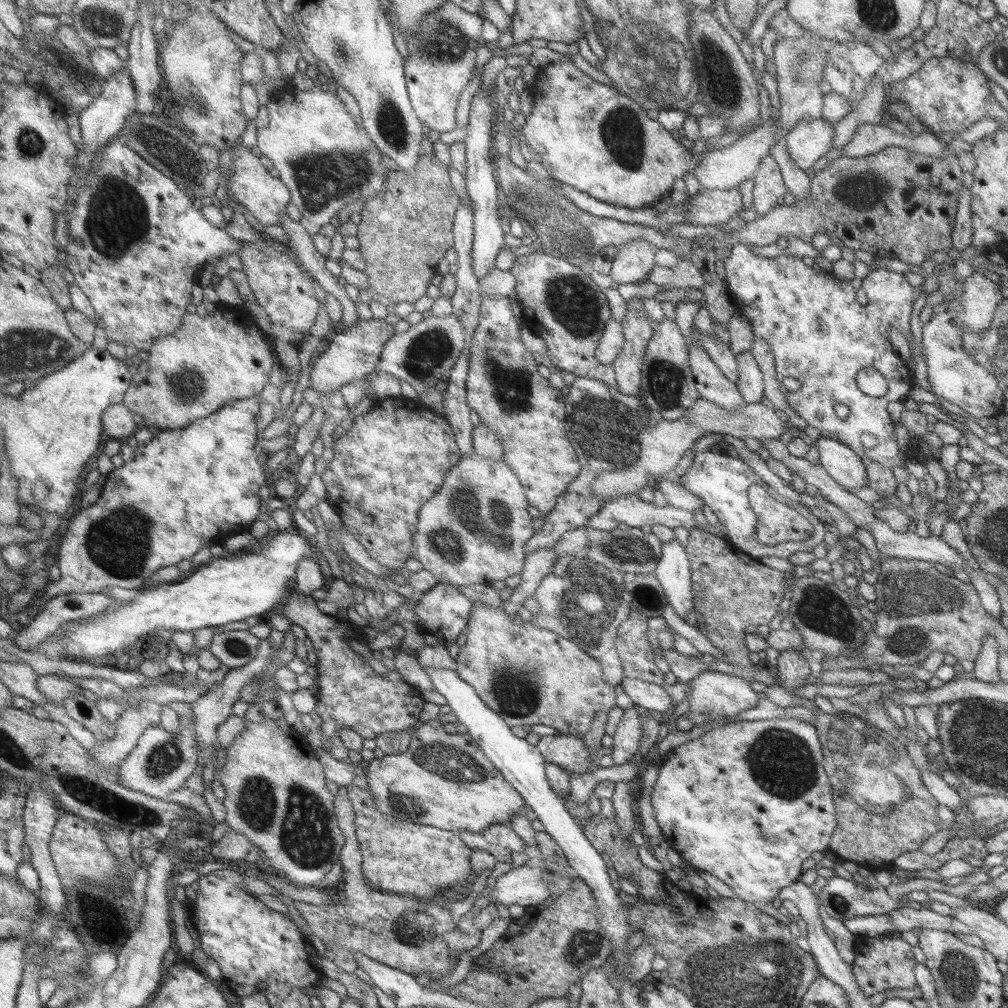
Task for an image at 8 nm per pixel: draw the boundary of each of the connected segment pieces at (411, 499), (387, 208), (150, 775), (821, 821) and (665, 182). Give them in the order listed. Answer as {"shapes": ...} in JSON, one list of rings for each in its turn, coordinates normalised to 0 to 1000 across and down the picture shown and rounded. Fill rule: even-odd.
{"shapes":[[[[389,394],[375,397],[366,410],[355,412],[350,424],[332,438],[332,453],[319,469],[325,486],[328,502],[337,510],[339,517],[345,521],[345,526],[353,530],[364,542],[365,548],[381,562],[391,565],[402,563],[403,558],[411,554],[411,530],[415,526],[418,506],[427,499],[438,487],[448,464],[457,459],[459,450],[454,440],[453,432],[444,414],[438,413],[431,406],[423,403],[417,397],[404,394]],[[339,500],[347,500],[371,514],[375,522],[361,522],[361,520],[347,520],[349,506]]],[[[421,154],[413,168],[393,168],[383,180],[383,188],[362,200],[355,237],[365,260],[362,269],[368,286],[358,290],[363,304],[374,299],[381,304],[419,298],[433,276],[442,250],[451,247],[451,219],[458,197],[448,184],[445,165],[431,155]]],[[[173,696],[170,702],[176,704],[180,713],[180,726],[171,728],[160,719],[150,721],[139,734],[138,740],[131,749],[123,755],[117,767],[120,776],[127,783],[139,785],[147,790],[168,794],[173,785],[185,781],[187,772],[194,766],[199,757],[197,731],[195,728],[195,712],[190,699],[183,696]]],[[[776,712],[767,714],[750,714],[747,716],[730,714],[725,718],[719,718],[700,726],[694,732],[685,734],[665,745],[659,756],[656,758],[651,772],[651,778],[647,780],[646,797],[649,805],[649,812],[657,824],[657,830],[667,836],[667,842],[675,847],[678,853],[685,855],[688,862],[702,865],[710,869],[712,873],[718,874],[727,885],[730,891],[748,896],[758,895],[765,897],[768,891],[772,890],[772,884],[792,874],[797,866],[796,855],[804,851],[808,845],[817,845],[821,842],[824,828],[830,819],[829,800],[826,793],[826,784],[822,773],[816,764],[816,745],[813,736],[812,726],[805,717],[794,714],[779,715]]],[[[560,60],[560,62],[553,62],[552,63],[535,66],[532,81],[525,85],[525,89],[529,96],[529,108],[522,117],[522,123],[517,125],[517,138],[524,143],[524,147],[526,147],[528,151],[532,154],[536,154],[538,157],[538,159],[536,159],[536,163],[542,167],[542,171],[544,171],[544,173],[548,173],[548,176],[552,177],[552,180],[555,182],[557,181],[559,184],[566,185],[575,190],[585,193],[591,198],[600,200],[601,202],[620,205],[623,207],[632,207],[634,203],[648,204],[656,196],[666,190],[667,183],[669,183],[669,179],[671,179],[671,177],[678,177],[680,173],[688,171],[690,164],[692,164],[692,160],[698,156],[698,152],[704,152],[704,150],[708,150],[708,148],[712,147],[711,145],[704,143],[704,145],[700,145],[697,151],[686,153],[686,151],[682,150],[681,146],[679,146],[675,140],[668,137],[664,129],[661,129],[661,127],[659,127],[652,119],[645,118],[641,114],[641,109],[639,109],[632,101],[629,101],[629,99],[615,93],[609,86],[591,81],[587,76],[573,68],[567,60]]]]}

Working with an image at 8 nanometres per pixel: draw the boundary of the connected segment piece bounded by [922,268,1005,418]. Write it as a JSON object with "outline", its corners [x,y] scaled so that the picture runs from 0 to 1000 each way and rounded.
{"outline":[[[971,266],[954,282],[955,292],[944,299],[927,303],[923,318],[916,323],[915,340],[921,363],[920,376],[926,391],[948,401],[956,409],[960,409],[962,414],[989,414],[995,410],[997,398],[991,377],[958,352],[953,336],[956,328],[974,332],[980,325],[984,325],[988,305],[996,295],[989,277]]]}

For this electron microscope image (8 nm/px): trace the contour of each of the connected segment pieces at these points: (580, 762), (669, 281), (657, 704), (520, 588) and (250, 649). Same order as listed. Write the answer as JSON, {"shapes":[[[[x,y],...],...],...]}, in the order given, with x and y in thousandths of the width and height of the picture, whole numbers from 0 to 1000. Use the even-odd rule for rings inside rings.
{"shapes":[[[[540,730],[534,734],[533,744],[540,755],[552,758],[564,769],[577,769],[584,762],[584,749],[575,733],[569,730]]],[[[683,257],[676,258],[667,267],[650,263],[639,280],[651,282],[656,286],[663,286],[665,288],[686,286],[695,288],[699,282],[692,266],[688,262],[686,262]]],[[[619,673],[616,681],[627,693],[629,700],[635,702],[636,705],[647,706],[654,710],[668,702],[667,692],[660,687],[658,681],[625,673]]],[[[536,545],[522,552],[521,565],[516,567],[516,577],[509,584],[504,595],[498,597],[498,603],[509,613],[514,613],[516,601],[520,601],[520,595],[530,591],[530,586],[536,580],[536,576],[548,568],[548,563],[553,557],[552,545]]],[[[246,624],[216,628],[207,644],[226,661],[235,664],[246,660],[258,648],[260,634]]]]}

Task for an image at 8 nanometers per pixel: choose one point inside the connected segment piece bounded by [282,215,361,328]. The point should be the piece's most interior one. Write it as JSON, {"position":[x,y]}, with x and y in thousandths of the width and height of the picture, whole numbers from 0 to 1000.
{"position":[301,244]}

